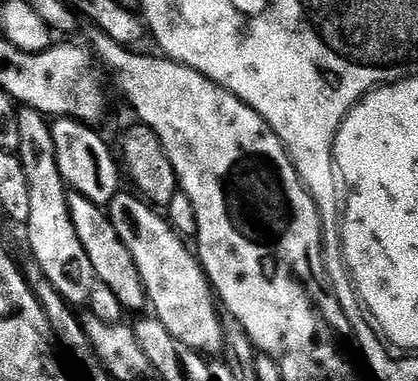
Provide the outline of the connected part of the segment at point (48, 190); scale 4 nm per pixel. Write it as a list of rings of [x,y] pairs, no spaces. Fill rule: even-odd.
[[[24,110],[19,113],[22,146],[20,159],[30,183],[30,209],[27,212],[26,236],[36,258],[35,263],[52,282],[56,294],[76,308],[91,307],[96,301],[111,297],[110,287],[99,278],[89,252],[78,234],[70,214],[68,185],[62,179],[56,162],[56,146],[50,129],[51,121],[40,112]]]

